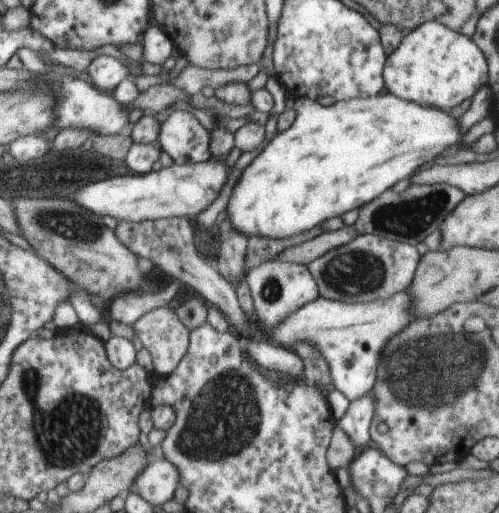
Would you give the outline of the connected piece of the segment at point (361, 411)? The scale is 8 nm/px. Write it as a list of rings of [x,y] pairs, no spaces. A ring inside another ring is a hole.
[[[368,391],[360,398],[347,403],[347,409],[336,419],[336,424],[351,438],[351,444],[358,452],[372,445],[369,424],[375,413],[375,394]]]

